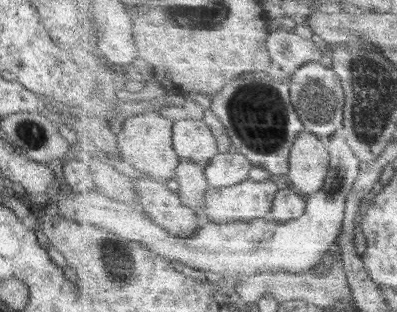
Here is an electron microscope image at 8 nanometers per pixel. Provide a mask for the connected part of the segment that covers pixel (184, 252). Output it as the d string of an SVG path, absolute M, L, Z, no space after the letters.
M342 132L328 138L326 148L330 154L330 168L325 186L322 190L307 196L305 213L294 220L277 222L267 217L250 222L224 224L204 220L202 226L192 236L177 237L155 223L153 219L146 218L140 210L126 206L114 198L104 198L102 192L76 194L74 220L82 224L90 222L114 234L120 234L122 238L142 242L168 261L180 262L190 269L202 272L216 272L212 276L219 280L252 276L262 272L310 273L326 267L329 262L329 250L333 247L338 230L342 228L344 222L346 196L350 194L360 174L360 163L362 163Z

